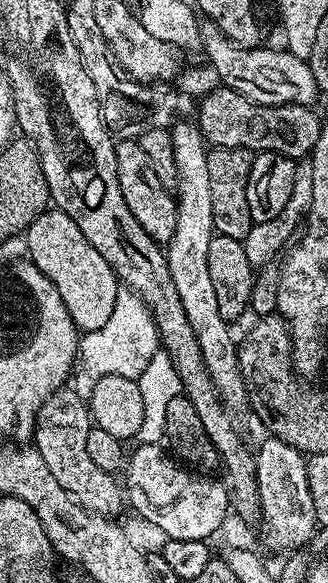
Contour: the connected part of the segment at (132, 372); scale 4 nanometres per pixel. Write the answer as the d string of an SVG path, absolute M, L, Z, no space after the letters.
M121 289L115 301L115 309L101 329L84 332L79 339L79 371L92 385L99 377L119 375L128 379L138 380L147 369L147 361L159 351L157 322L153 320L153 312L135 291Z

